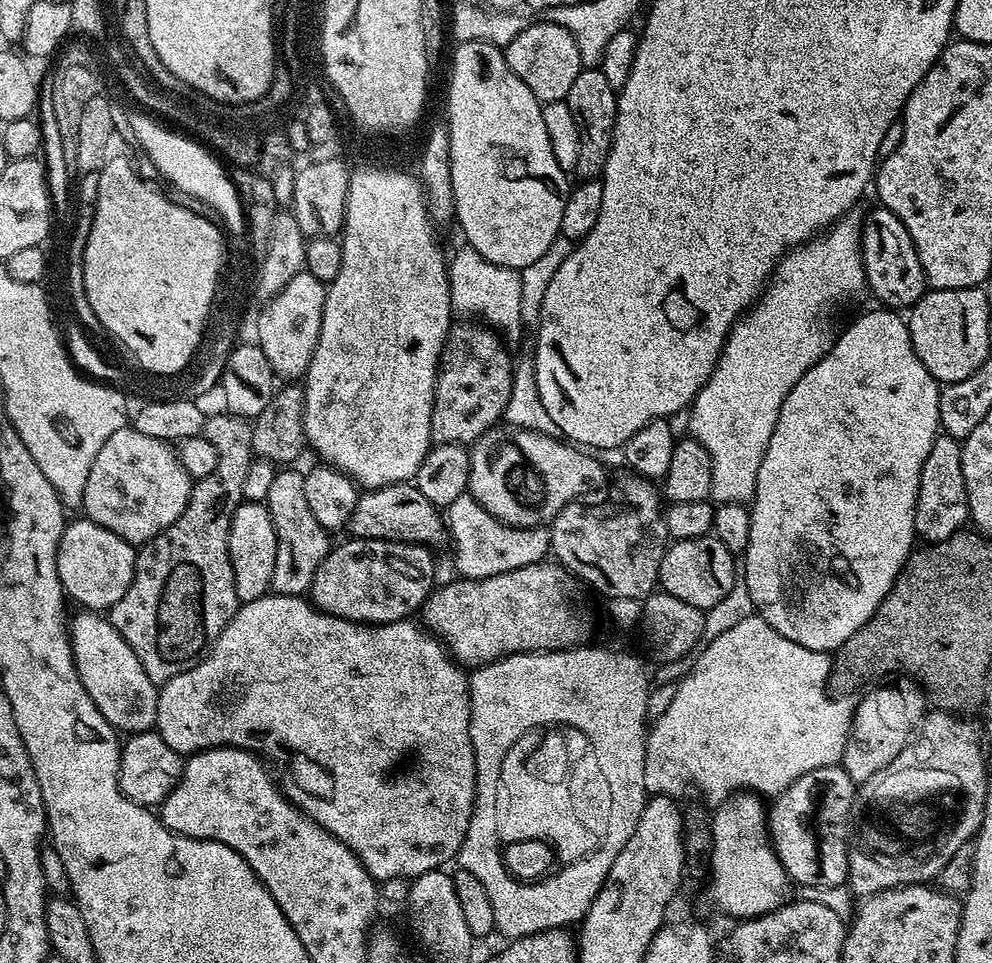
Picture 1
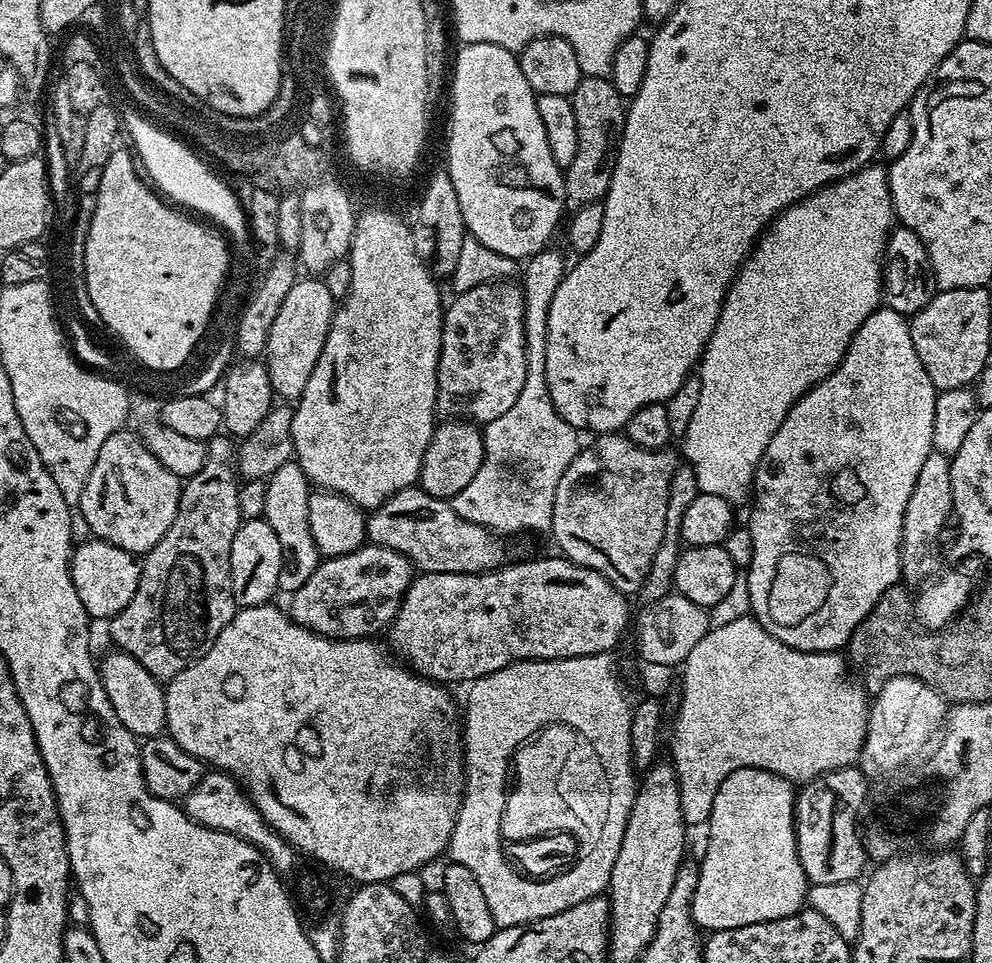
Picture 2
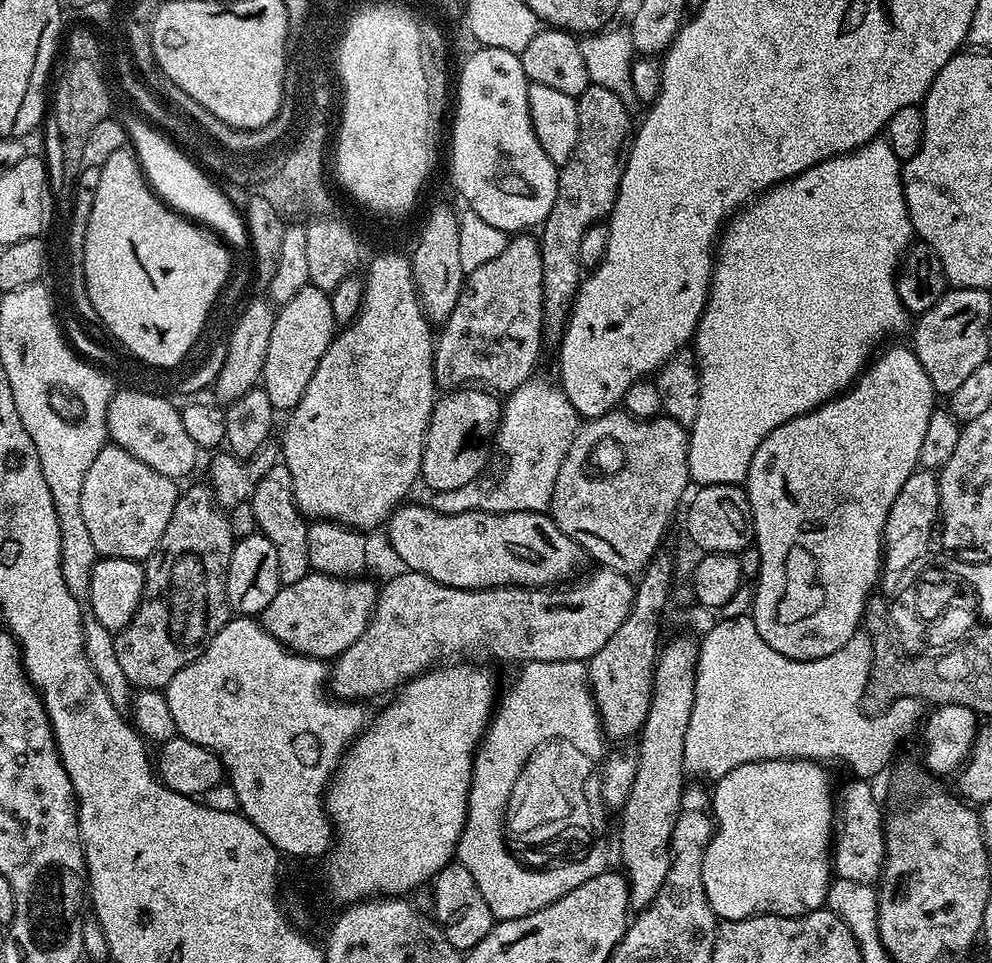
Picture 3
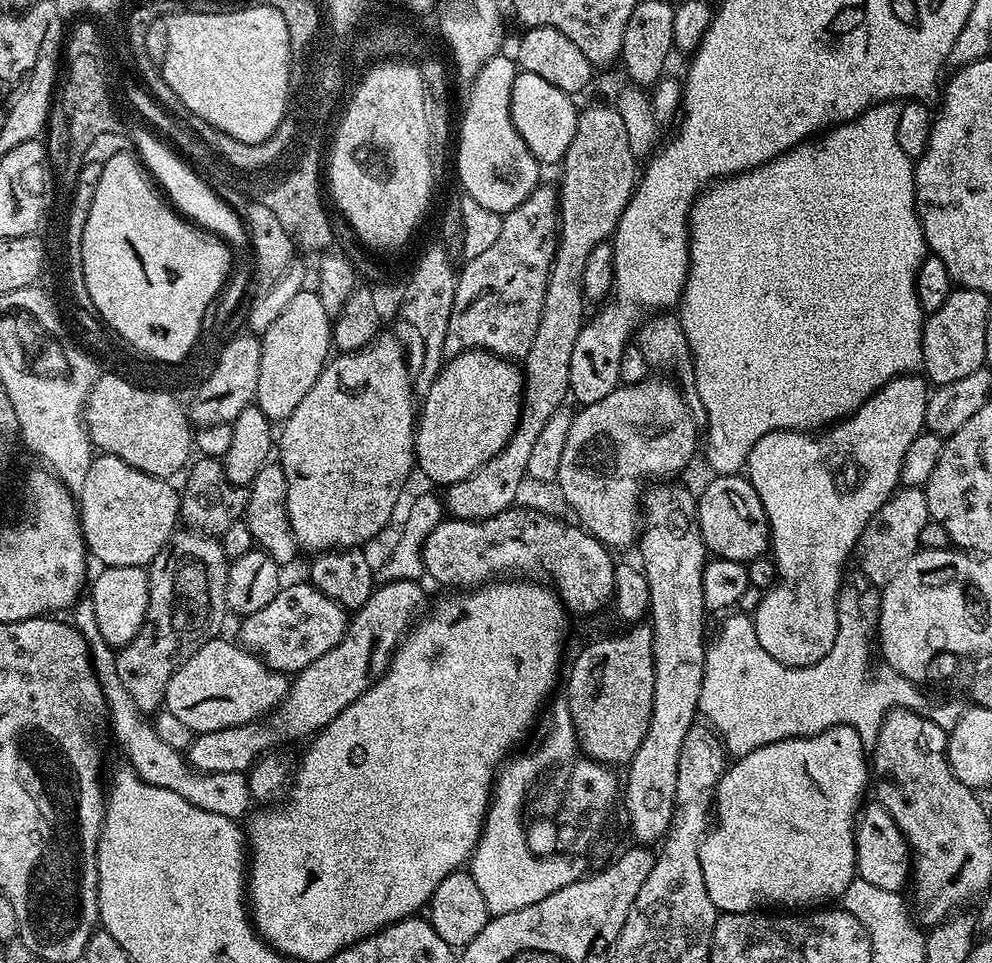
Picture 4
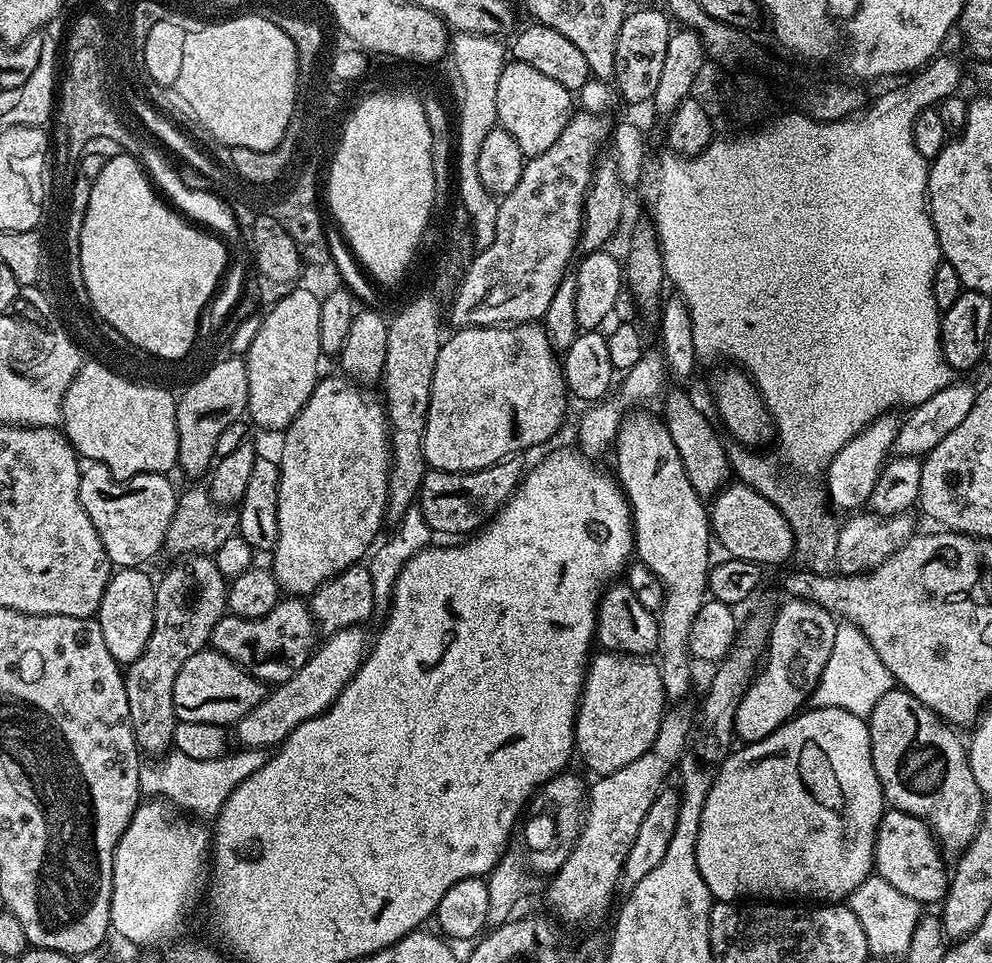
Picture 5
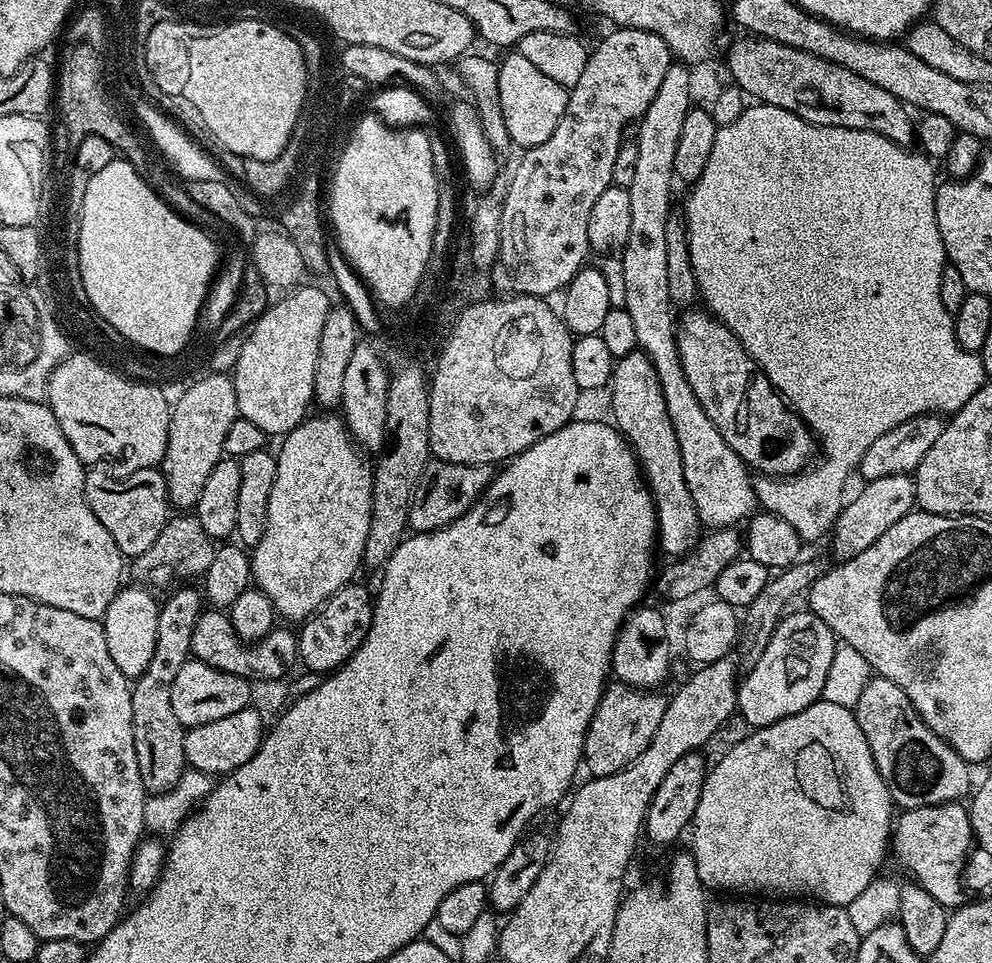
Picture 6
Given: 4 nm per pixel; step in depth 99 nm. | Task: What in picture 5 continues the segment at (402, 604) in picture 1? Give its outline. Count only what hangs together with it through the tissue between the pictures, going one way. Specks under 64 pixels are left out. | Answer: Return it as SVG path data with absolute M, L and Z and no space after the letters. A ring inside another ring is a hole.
M281 598L262 618L247 620L241 616L226 614L214 626L210 648L221 652L230 662L237 664L246 674L265 686L275 686L294 678L311 658L317 647L318 629L312 620L312 609L303 599Z

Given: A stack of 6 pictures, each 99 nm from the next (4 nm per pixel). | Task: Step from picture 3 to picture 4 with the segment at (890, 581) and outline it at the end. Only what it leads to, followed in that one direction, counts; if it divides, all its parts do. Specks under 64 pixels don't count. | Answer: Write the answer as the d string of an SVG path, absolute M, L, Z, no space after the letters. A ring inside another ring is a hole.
M901 487L870 518L864 533L858 541L859 571L865 581L883 586L889 584L906 566L906 562L921 549L920 538L924 527L930 524L928 503L924 488Z

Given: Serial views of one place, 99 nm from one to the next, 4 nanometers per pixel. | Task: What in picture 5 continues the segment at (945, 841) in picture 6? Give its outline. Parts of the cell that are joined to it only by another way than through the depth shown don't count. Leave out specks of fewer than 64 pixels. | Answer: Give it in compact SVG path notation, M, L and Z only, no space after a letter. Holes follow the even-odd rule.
M885 811L874 842L872 863L875 875L890 882L895 890L906 894L907 898L916 900L921 906L939 905L947 894L950 883L946 868L944 872L943 858L945 859L942 849L936 843L936 837L932 835L928 823L905 812Z

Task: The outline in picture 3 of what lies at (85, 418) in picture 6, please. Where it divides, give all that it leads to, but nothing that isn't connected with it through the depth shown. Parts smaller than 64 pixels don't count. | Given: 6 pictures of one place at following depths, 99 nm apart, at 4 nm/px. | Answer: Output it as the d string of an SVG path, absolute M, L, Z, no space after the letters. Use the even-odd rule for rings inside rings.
M120 390L120 399L112 397L108 403L108 434L111 443L146 462L150 470L158 470L158 474L166 474L172 480L179 481L180 476L188 476L196 468L196 443L182 427L180 408L166 398L155 400L149 395L127 395Z

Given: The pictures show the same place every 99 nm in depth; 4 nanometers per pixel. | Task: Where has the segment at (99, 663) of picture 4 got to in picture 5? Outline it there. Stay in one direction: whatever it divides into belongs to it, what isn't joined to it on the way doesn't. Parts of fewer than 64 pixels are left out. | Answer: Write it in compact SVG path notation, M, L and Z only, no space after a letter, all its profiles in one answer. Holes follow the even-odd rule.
M243 747L239 751L203 760L172 750L159 758L149 759L140 766L140 791L145 797L159 798L193 817L215 818L226 798L230 798L230 794L234 794L234 790L242 786L250 774L257 772L268 761L269 753L265 749Z

